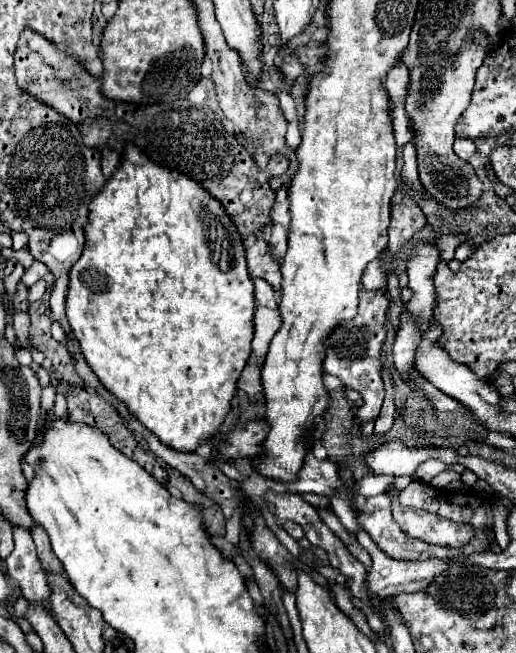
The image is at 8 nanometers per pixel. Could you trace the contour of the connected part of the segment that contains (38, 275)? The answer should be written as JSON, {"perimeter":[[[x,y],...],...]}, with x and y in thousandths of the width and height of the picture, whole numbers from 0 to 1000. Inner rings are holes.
{"perimeter":[[[66,401],[50,417],[47,417],[47,423],[43,423],[43,432],[50,435],[50,438],[62,438],[62,435],[70,435],[74,429],[81,429],[81,423],[93,417],[93,410],[81,404],[81,401]]]}

